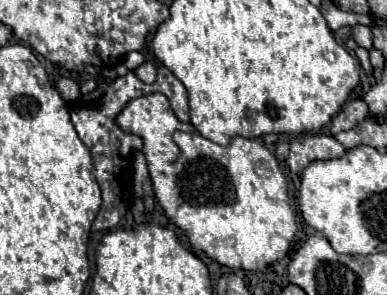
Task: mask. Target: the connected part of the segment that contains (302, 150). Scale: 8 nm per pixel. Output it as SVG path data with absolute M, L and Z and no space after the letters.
M302 134L290 142L286 164L290 172L300 174L312 160L330 160L344 152L346 148L332 134Z

